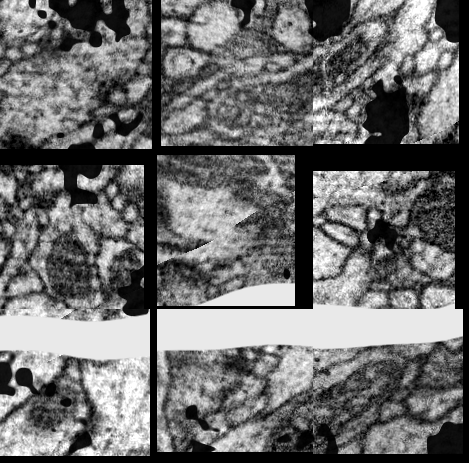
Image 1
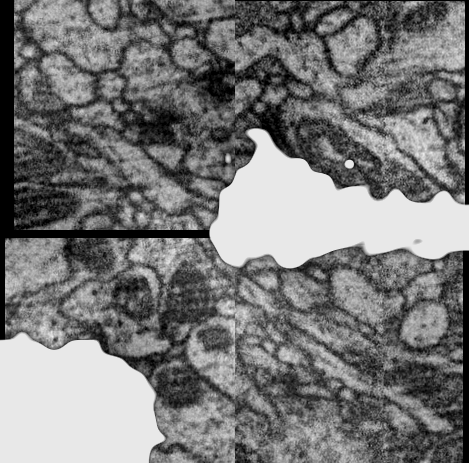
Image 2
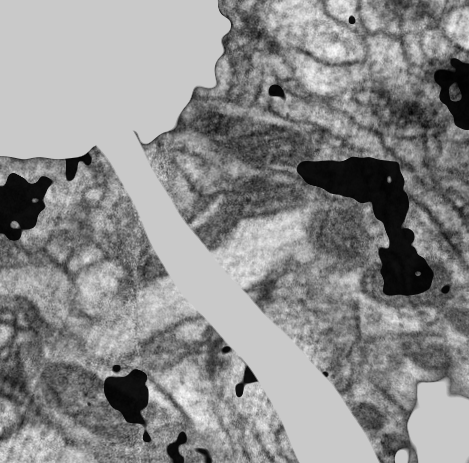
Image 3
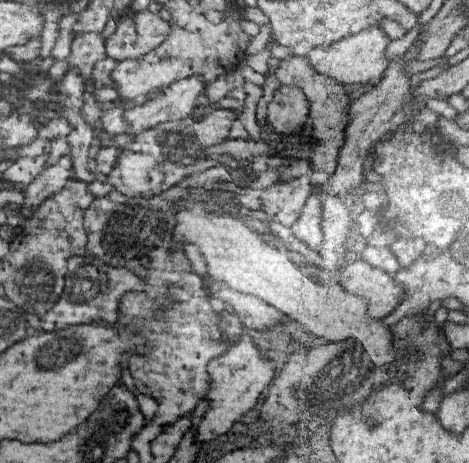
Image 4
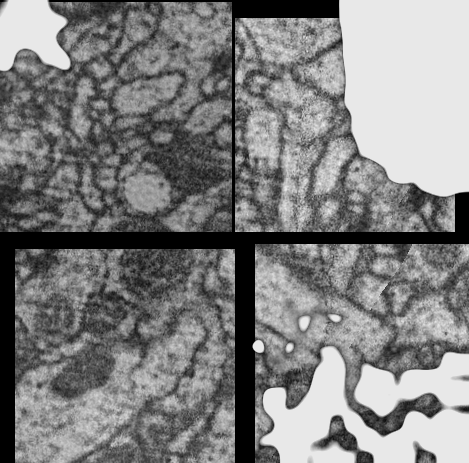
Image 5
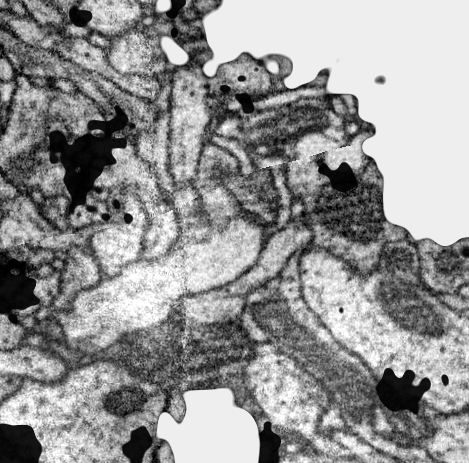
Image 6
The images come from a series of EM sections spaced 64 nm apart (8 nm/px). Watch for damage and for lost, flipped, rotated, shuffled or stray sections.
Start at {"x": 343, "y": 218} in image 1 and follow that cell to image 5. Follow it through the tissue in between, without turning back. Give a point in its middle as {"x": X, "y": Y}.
{"x": 397, "y": 294}

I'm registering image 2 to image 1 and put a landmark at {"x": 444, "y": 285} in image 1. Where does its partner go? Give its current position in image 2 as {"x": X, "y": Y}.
{"x": 235, "y": 78}

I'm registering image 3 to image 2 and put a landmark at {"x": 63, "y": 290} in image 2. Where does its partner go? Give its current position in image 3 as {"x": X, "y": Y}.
{"x": 312, "y": 272}

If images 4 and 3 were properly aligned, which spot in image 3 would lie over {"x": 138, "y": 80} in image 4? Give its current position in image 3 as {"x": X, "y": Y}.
{"x": 335, "y": 83}

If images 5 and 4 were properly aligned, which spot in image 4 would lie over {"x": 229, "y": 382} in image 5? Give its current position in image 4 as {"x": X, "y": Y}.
{"x": 213, "y": 343}

